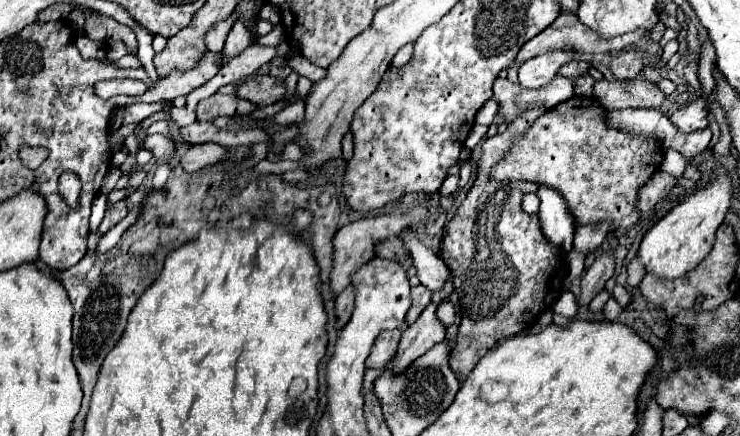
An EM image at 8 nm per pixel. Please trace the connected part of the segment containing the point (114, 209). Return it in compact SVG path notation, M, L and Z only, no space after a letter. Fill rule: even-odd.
M117 201L117 203L113 203L113 205L107 205L107 211L105 211L105 217L103 217L103 221L101 221L101 225L99 225L99 229L95 231L99 237L101 235L105 235L111 227L115 227L125 215L127 215L129 211L127 211L127 203L125 201Z

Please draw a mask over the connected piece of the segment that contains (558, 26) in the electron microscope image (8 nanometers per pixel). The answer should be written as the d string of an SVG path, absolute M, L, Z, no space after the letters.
M565 13L565 15L559 15L559 17L557 17L545 31L541 31L535 39L531 39L529 43L525 43L525 47L521 47L521 51L519 51L519 55L517 55L517 63L523 63L523 61L527 61L527 59L531 59L531 57L543 55L543 53L547 53L547 51L559 51L559 49L567 49L567 51L575 51L575 53L581 51L581 53L589 53L589 55L593 55L593 53L609 53L609 51L619 53L619 51L623 51L623 49L627 51L627 49L637 47L647 33L649 33L649 29L635 29L635 31L631 31L631 33L617 35L617 37L613 37L613 39L603 39L603 37L599 37L597 31L591 31L589 27L585 27L585 25L577 19L575 13Z

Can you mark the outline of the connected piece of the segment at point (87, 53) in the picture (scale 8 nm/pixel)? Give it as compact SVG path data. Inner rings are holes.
M79 35L75 39L75 45L77 45L83 59L105 59L105 55L107 55L107 43L93 41L87 35Z

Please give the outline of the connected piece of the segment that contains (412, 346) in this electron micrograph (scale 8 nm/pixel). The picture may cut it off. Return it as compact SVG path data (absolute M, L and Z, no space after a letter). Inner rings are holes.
M431 301L423 309L419 319L403 331L399 351L397 351L393 365L391 365L391 369L395 373L401 373L401 369L405 369L409 363L413 363L425 351L429 351L435 343L445 339L445 325L435 315L437 307L439 307L439 303Z

